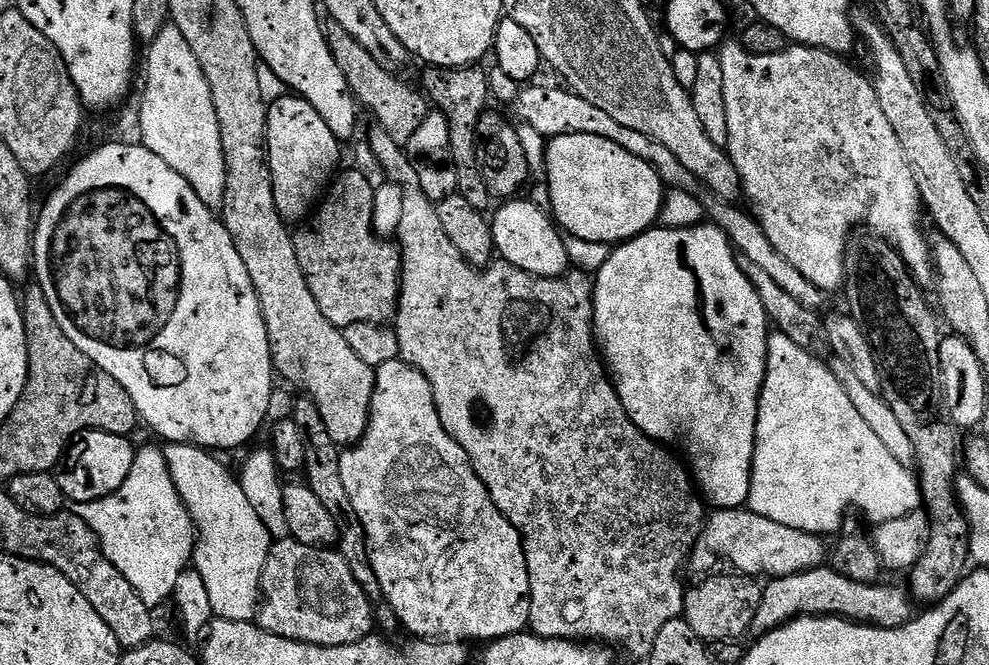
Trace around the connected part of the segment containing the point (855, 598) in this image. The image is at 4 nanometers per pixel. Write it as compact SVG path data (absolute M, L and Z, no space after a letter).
M815 568L793 576L777 576L769 579L760 589L762 602L758 602L758 614L750 629L753 641L761 640L776 628L801 616L839 616L853 624L866 624L874 628L901 628L914 619L914 601L907 591L891 588L885 582L855 584L850 578L842 578L831 568Z

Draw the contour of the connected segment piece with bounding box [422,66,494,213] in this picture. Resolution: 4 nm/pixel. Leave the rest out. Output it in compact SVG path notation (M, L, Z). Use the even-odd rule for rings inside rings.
M480 66L470 68L425 67L422 91L450 122L450 150L454 154L454 166L458 170L457 193L462 198L466 198L466 202L470 202L474 210L487 213L493 207L494 198L490 190L486 190L486 178L482 178L482 170L478 162L478 134L476 133L478 122L489 107L488 76L482 69L483 67Z

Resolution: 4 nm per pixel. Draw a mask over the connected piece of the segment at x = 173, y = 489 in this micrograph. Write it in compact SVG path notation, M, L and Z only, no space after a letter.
M169 443L165 448L168 449L165 450L164 456L156 448L139 449L136 452L134 462L130 466L130 474L126 474L126 482L122 482L122 486L118 490L114 490L114 494L110 494L106 498L95 500L89 504L75 505L74 514L78 518L82 518L82 522L86 522L86 526L90 526L90 530L96 535L96 540L100 544L100 549L106 554L106 558L118 569L122 574L122 578L126 578L126 582L130 582L130 586L134 586L138 598L142 598L142 602L146 602L148 608L159 610L164 603L167 602L168 604L173 599L178 576L190 568L193 563L191 562L192 551L196 548L194 569L202 576L202 581L204 581L206 591L208 591L213 617L226 621L253 621L259 607L260 578L262 570L265 568L268 552L273 546L274 537L268 533L266 526L262 526L262 518L258 518L258 514L254 511L254 506L250 506L250 502L246 499L246 492L242 490L240 481L234 475L233 469L231 472L222 461L215 460L212 457L215 455L209 449L189 443Z

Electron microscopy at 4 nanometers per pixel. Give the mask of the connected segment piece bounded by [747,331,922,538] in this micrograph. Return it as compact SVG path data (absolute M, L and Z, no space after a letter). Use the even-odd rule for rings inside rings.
M773 331L768 338L768 369L760 395L747 507L754 514L762 514L762 518L770 518L770 522L828 538L831 532L839 533L845 527L844 515L851 504L866 519L872 520L873 525L890 522L921 507L920 485L910 469L902 466L902 462L882 446L870 426L866 426L862 414L850 403L850 394L842 391L840 379L832 373L831 367L824 365L809 349L792 342L786 334Z

